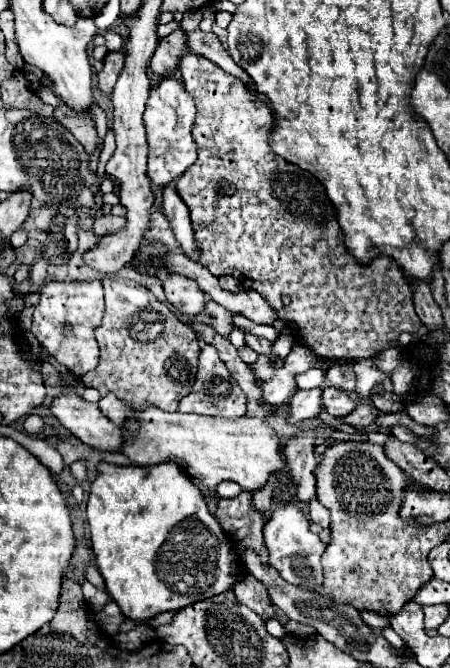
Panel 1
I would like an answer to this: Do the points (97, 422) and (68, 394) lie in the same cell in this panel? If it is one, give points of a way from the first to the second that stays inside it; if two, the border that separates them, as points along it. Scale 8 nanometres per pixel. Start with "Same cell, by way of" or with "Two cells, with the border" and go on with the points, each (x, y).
Same cell, by way of (86, 406)

